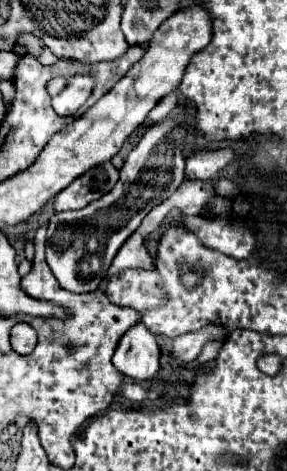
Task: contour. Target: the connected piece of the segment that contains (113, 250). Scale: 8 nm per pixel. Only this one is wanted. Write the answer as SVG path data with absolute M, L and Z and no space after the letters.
M166 119L158 125L148 127L142 141L126 157L126 161L120 169L120 181L116 183L116 187L110 193L100 197L98 201L92 201L88 207L84 207L80 211L56 213L50 219L48 237L46 237L46 263L52 269L52 273L56 275L60 287L64 287L72 293L90 293L100 287L114 255L118 253L122 243L138 229L138 225L142 223L146 213L150 209L154 209L156 205L160 205L164 199L168 199L180 187L182 175L184 175L184 155L182 155L184 135L186 135L186 129L184 129L182 121L174 121L174 119Z

